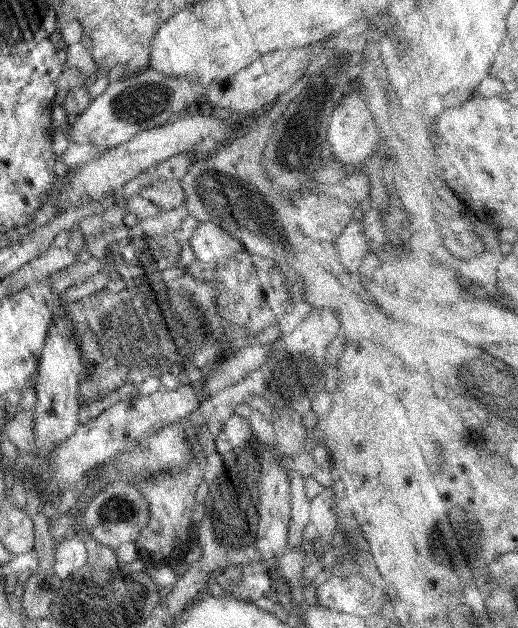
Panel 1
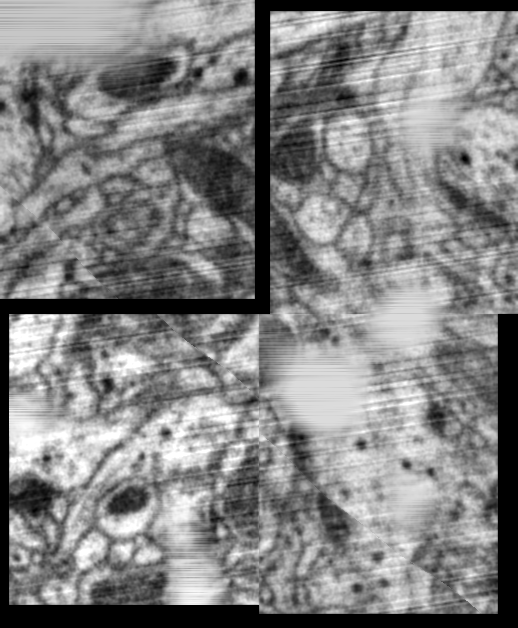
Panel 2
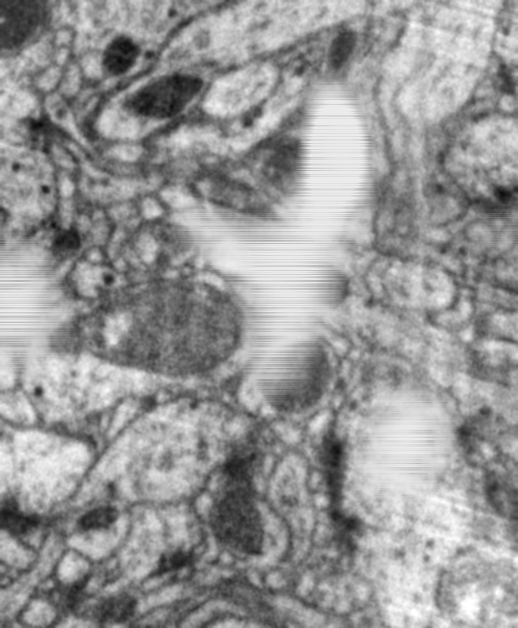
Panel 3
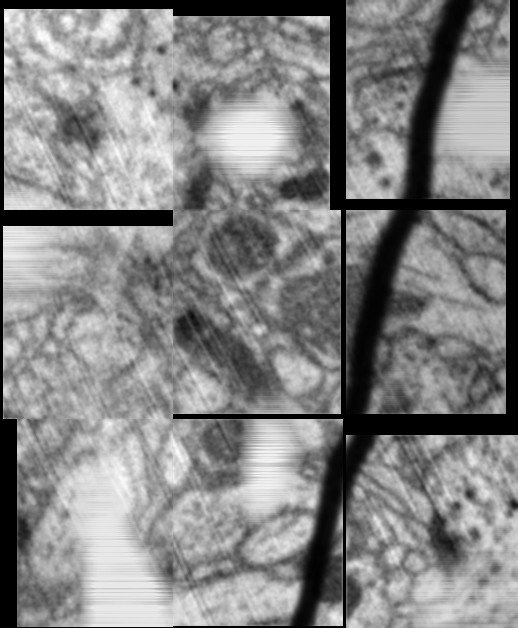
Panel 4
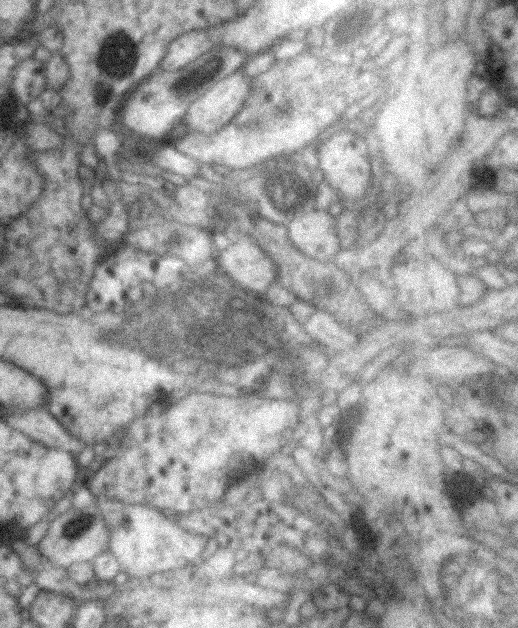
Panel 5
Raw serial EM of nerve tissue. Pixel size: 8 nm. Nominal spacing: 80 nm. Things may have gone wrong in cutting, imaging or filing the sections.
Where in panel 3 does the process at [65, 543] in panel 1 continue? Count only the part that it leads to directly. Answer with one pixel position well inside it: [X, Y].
[74, 568]

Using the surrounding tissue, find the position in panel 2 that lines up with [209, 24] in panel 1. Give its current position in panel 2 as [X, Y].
[194, 0]

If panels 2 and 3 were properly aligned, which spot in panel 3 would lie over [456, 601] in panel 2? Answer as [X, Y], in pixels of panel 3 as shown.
[466, 606]

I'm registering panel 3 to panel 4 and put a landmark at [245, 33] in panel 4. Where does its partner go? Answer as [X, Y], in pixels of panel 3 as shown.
[316, 611]

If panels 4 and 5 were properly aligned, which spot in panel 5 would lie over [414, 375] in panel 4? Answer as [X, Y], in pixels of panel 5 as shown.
[60, 267]

